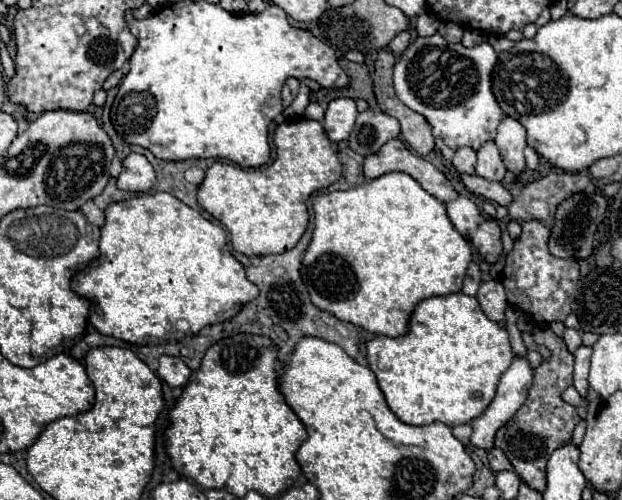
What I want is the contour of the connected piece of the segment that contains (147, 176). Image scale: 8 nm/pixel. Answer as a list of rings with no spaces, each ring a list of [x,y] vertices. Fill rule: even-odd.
[[[131,152],[123,160],[123,172],[117,178],[117,188],[127,192],[147,192],[155,184],[155,170],[143,154]]]

